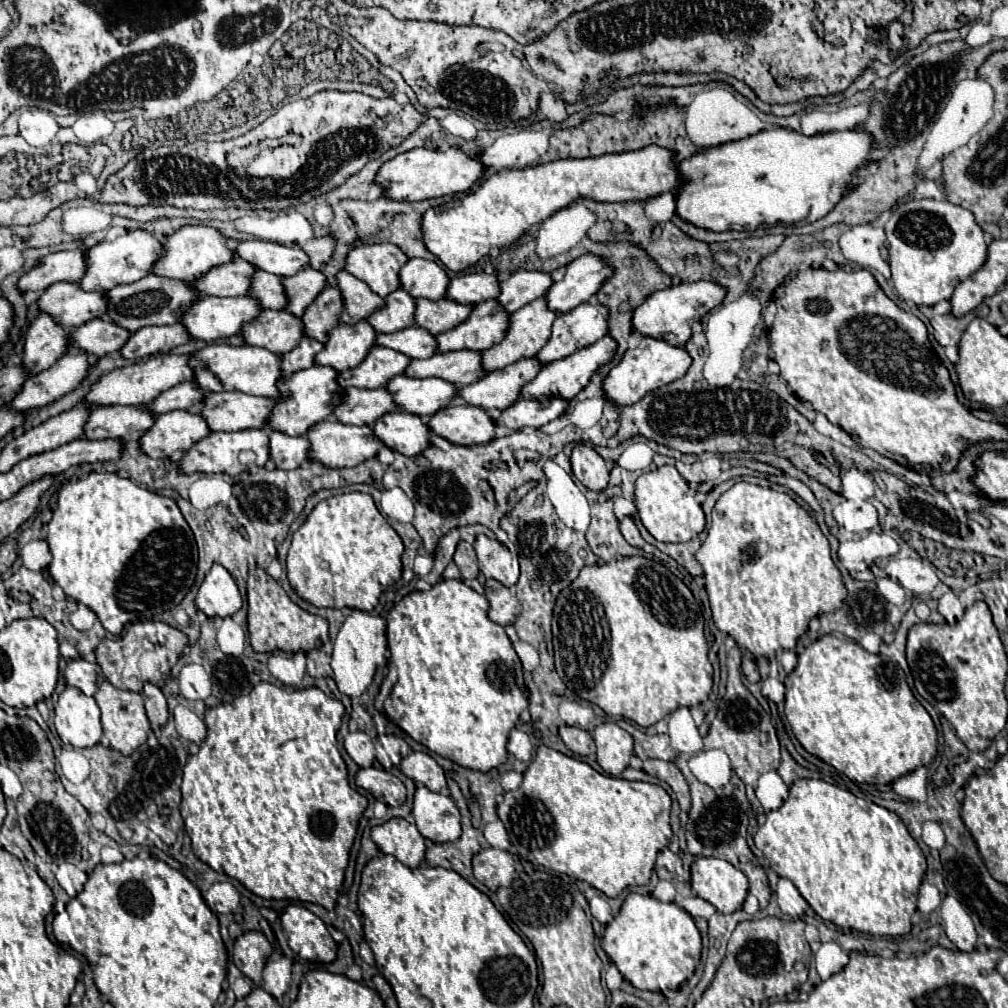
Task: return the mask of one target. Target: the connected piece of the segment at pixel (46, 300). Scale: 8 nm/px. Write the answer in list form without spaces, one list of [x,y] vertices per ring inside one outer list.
[[[57,282],[39,298],[39,310],[51,314],[67,328],[103,318],[107,314],[107,304],[109,300],[103,292],[85,292],[77,282]]]

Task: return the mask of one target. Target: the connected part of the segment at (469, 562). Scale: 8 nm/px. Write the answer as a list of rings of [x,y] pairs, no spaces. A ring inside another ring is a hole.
[[[459,542],[457,544],[457,550],[455,550],[455,556],[453,556],[457,568],[461,570],[461,576],[463,580],[473,580],[477,578],[479,574],[479,568],[477,568],[477,556],[475,556],[475,550],[469,542]]]

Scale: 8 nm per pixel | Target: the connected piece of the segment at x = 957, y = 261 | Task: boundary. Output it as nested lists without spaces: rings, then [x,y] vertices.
[[[921,198],[891,212],[885,222],[891,282],[903,300],[911,300],[917,306],[935,306],[941,300],[949,300],[955,286],[985,264],[987,244],[983,230],[969,210],[947,200]]]

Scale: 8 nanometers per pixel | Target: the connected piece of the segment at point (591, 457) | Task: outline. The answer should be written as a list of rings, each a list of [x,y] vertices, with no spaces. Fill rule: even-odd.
[[[577,444],[571,454],[571,466],[575,478],[589,490],[605,490],[609,484],[609,470],[605,460],[595,452],[591,444]]]

